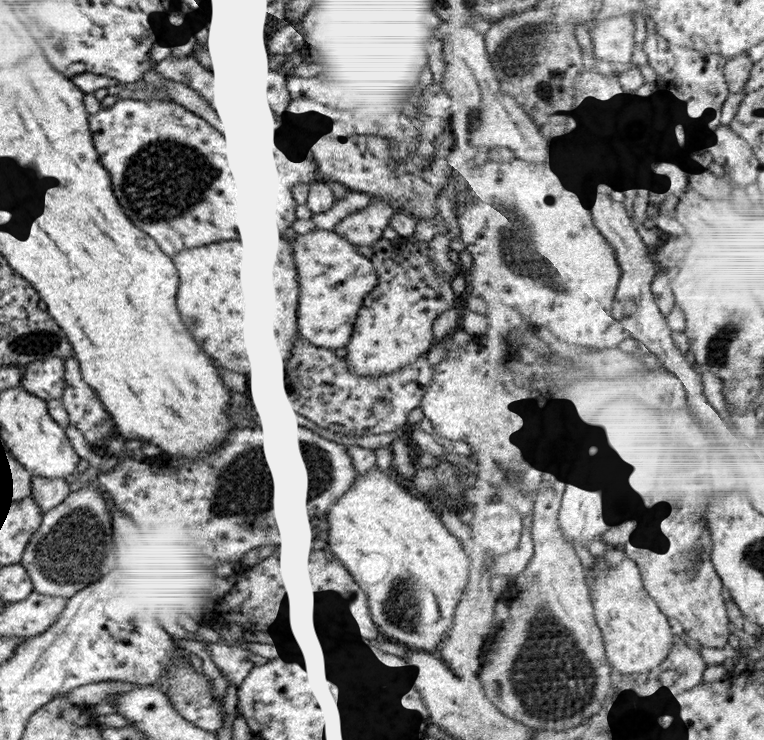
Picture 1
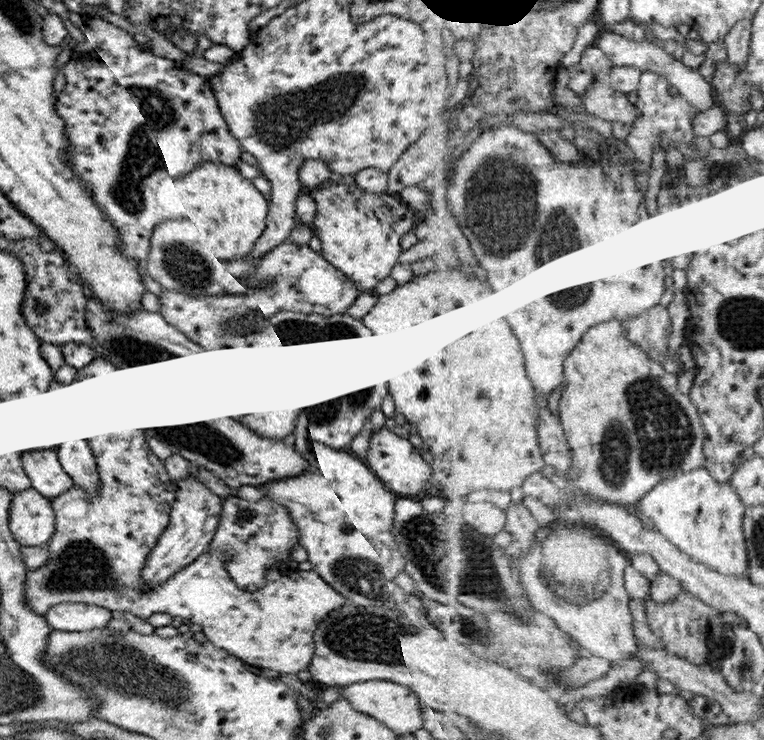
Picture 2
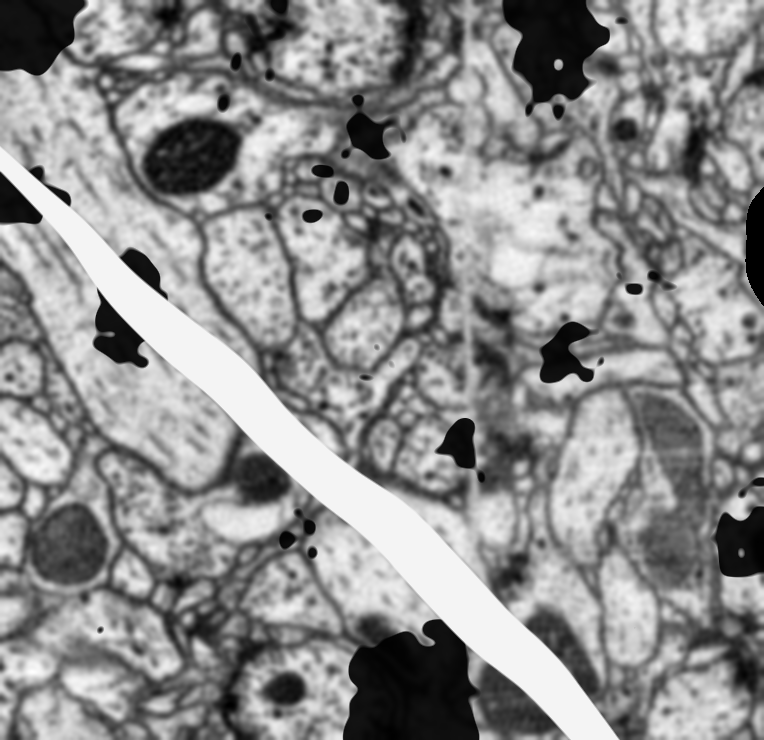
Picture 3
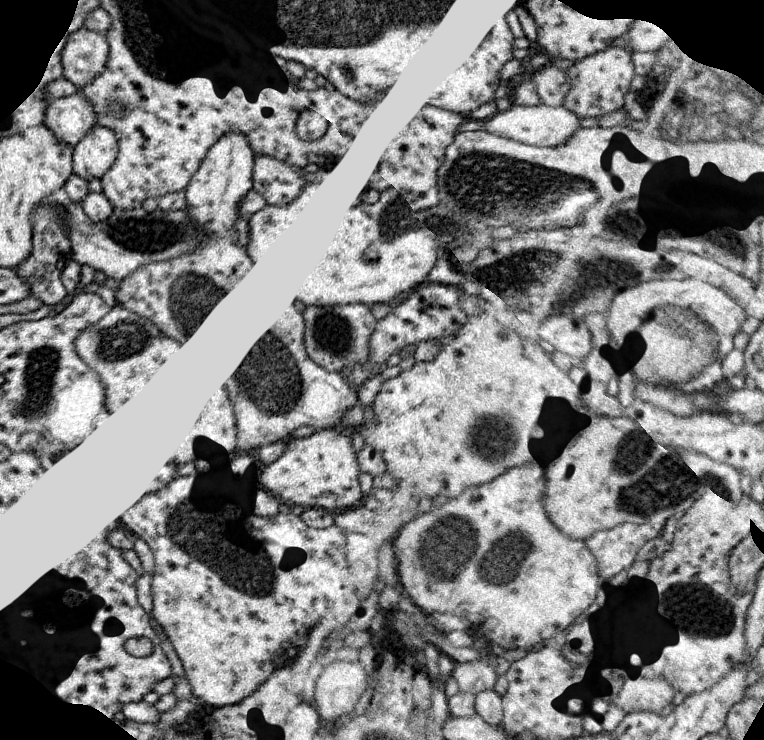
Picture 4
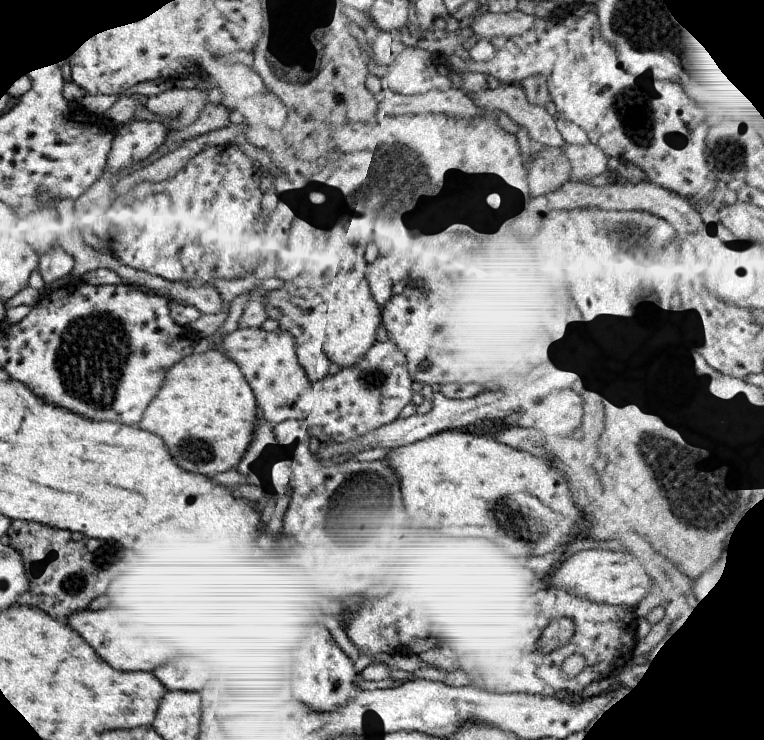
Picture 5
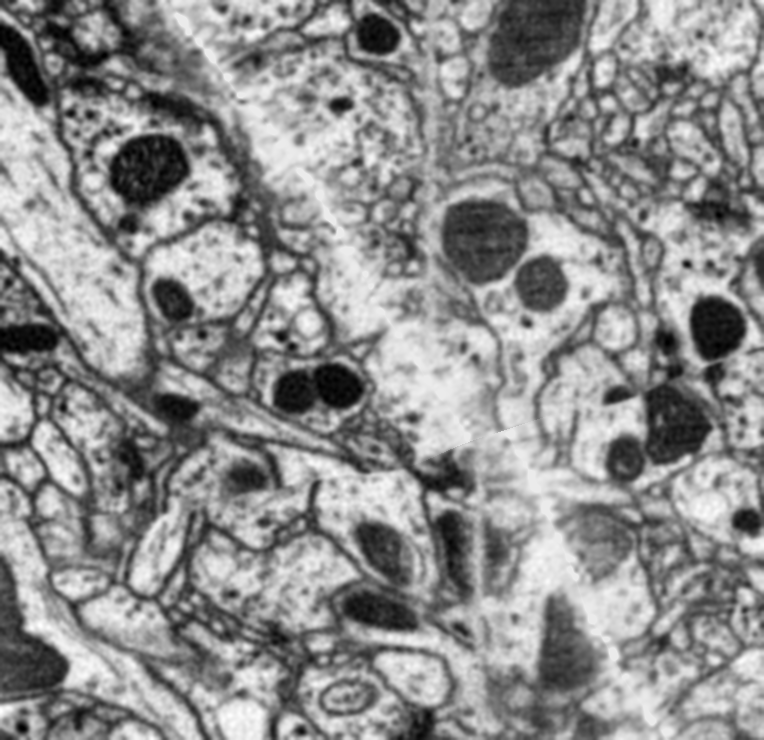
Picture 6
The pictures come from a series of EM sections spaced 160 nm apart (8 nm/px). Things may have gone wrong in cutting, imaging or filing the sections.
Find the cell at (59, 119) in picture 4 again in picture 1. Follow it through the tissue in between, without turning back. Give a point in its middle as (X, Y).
(49, 493)

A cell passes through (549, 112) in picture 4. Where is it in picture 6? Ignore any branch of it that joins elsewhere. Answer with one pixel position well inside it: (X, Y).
(421, 679)

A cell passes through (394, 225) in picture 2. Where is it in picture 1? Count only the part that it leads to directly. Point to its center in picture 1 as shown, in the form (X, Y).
(394, 328)

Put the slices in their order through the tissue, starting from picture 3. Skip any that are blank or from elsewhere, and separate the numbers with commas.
3, 1, 5, 6, 2, 4

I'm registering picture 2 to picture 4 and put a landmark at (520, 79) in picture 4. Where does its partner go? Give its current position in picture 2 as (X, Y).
(329, 733)

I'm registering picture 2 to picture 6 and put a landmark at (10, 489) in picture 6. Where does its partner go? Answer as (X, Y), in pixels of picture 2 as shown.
(39, 511)

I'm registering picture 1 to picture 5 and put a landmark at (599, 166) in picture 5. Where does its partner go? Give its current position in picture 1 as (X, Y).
(675, 348)

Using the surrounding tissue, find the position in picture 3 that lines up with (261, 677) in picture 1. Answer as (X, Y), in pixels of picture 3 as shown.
(251, 678)

